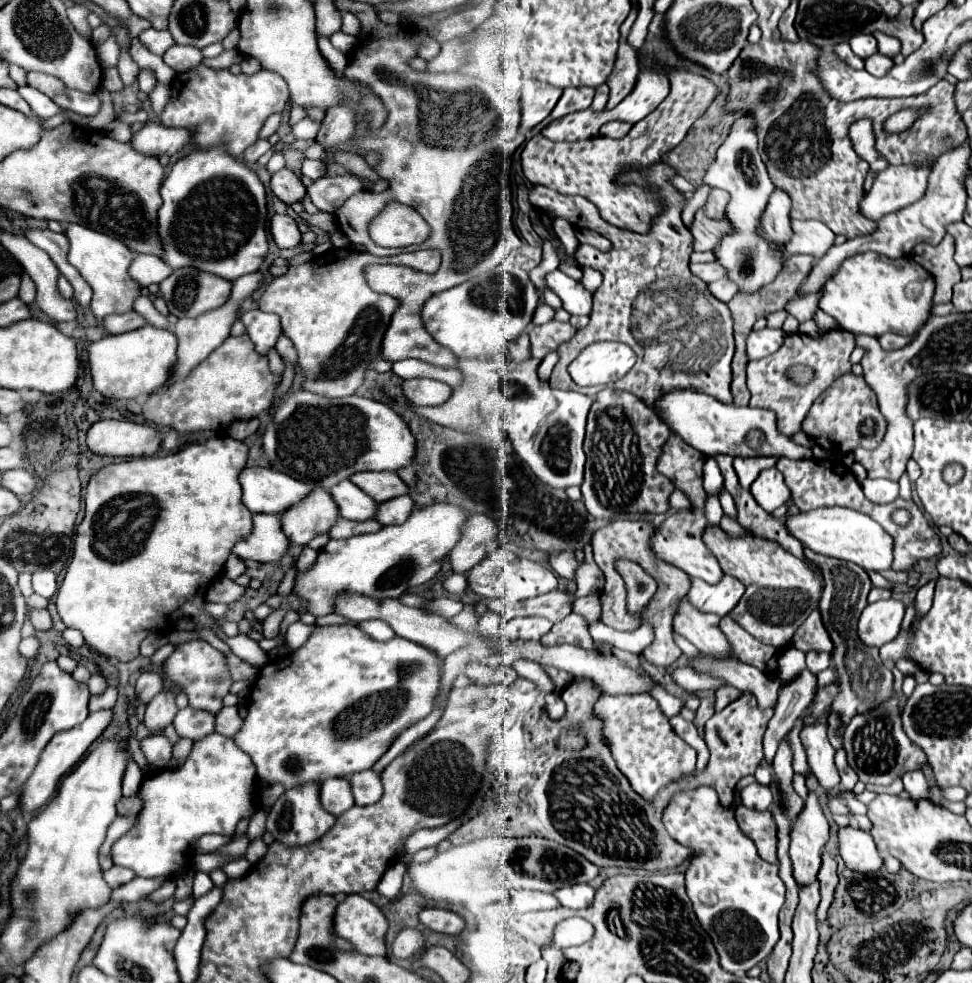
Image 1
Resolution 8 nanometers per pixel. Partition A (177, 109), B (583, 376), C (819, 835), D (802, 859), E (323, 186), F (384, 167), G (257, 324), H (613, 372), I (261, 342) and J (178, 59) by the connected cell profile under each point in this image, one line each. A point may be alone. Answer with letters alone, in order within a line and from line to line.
A
B H
C D
E
F
G I
J

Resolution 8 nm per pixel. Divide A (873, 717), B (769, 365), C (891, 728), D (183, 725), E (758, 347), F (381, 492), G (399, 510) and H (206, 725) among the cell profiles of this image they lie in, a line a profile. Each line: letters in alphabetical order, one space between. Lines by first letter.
A C
B
D H
E
F
G

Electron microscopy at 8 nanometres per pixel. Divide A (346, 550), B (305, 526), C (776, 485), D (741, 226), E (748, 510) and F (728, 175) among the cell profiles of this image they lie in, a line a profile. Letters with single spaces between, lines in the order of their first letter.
A
B
C
D F
E

